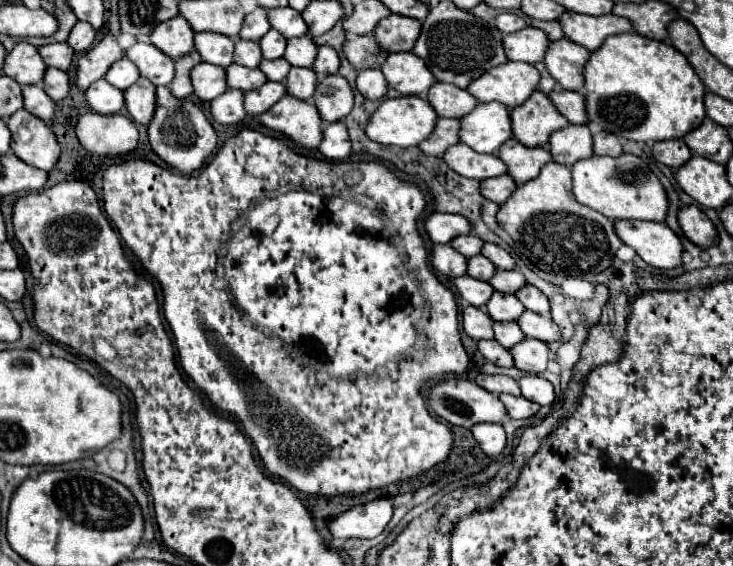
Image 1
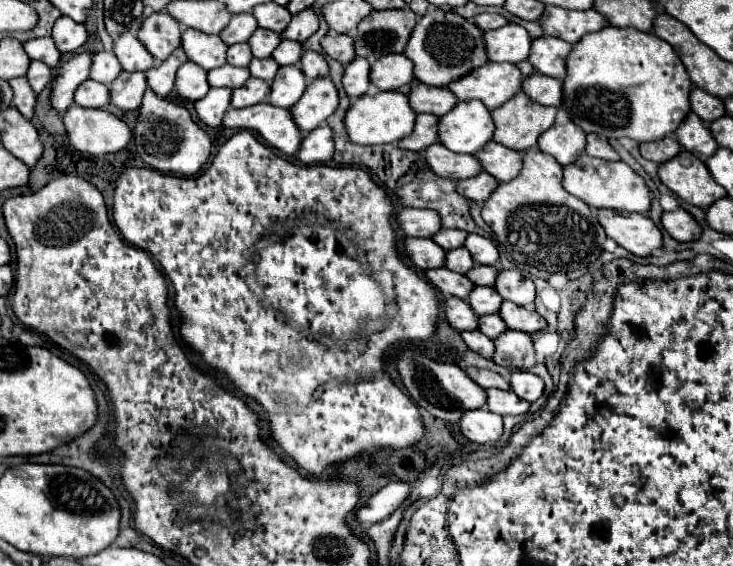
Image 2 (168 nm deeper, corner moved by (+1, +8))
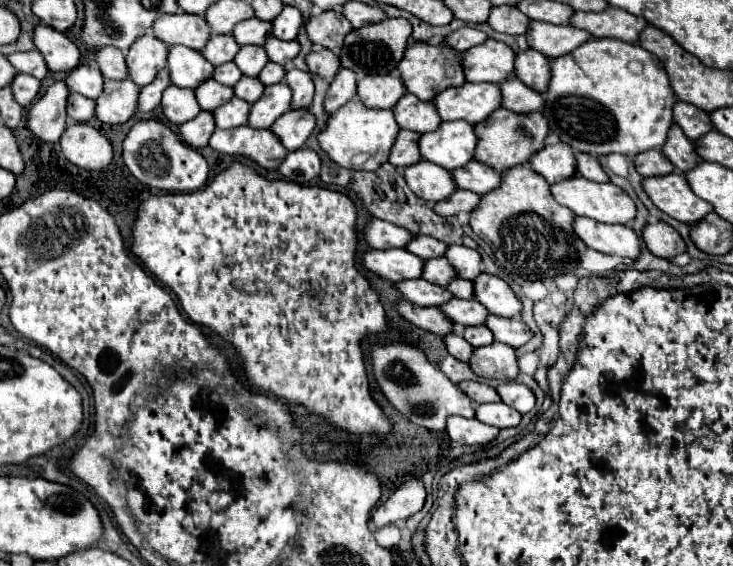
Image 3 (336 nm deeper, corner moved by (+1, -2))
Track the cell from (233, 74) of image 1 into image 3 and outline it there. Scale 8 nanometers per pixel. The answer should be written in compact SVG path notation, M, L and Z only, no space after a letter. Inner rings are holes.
M208 79L200 87L196 87L196 99L200 107L206 111L214 111L216 107L224 105L232 97L234 97L234 89L218 83L216 79Z

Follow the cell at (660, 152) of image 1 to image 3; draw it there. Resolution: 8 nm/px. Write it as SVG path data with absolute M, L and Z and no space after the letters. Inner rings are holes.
M652 149L652 151L644 151L640 153L636 159L636 171L642 177L654 177L654 175L668 175L674 171L674 165L666 159L666 155L660 149Z

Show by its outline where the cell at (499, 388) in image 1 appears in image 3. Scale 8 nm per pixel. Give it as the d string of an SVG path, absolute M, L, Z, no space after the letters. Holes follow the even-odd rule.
M462 381L458 385L472 401L476 403L492 403L492 401L500 401L500 395L494 387L486 385L486 383L478 383L478 381Z

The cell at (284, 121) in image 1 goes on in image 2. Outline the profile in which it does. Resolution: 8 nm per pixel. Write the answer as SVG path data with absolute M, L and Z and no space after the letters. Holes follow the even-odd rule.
M258 103L248 109L230 107L222 119L222 127L256 131L270 147L282 151L284 155L296 155L302 141L290 111L272 107L268 103Z

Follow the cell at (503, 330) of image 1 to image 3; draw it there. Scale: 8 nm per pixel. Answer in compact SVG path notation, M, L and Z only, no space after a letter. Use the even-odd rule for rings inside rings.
M480 325L480 327L466 327L464 339L468 339L468 343L472 343L474 347L484 347L484 345L490 345L494 341L494 335L488 327Z

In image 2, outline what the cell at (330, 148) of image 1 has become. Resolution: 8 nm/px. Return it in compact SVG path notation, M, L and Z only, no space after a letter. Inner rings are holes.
M320 125L302 139L296 157L302 165L312 165L312 163L326 163L332 159L332 155L334 155L332 131L328 125Z

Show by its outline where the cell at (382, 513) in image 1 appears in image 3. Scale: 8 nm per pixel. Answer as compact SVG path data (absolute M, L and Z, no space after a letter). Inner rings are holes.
M418 479L406 481L392 493L392 497L386 503L382 503L376 509L376 513L372 515L374 527L384 527L384 525L396 523L398 519L400 521L408 519L410 515L414 515L422 509L424 499L426 499L426 491L424 491L422 481L418 481Z

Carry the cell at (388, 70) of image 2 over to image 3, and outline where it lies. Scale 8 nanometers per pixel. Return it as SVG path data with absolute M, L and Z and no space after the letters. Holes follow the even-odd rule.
M366 75L358 81L360 101L374 109L392 109L404 93L404 81L394 75Z

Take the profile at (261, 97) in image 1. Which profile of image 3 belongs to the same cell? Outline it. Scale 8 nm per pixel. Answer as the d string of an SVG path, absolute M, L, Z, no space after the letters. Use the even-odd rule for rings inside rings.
M234 97L228 103L224 103L224 107L218 107L214 111L214 121L218 129L232 129L232 127L240 127L244 123L248 123L248 111L250 111L250 103Z

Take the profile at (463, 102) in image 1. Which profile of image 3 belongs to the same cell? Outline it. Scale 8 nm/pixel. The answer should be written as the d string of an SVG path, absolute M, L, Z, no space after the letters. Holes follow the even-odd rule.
M406 93L396 105L394 105L396 121L402 129L412 129L418 133L436 131L440 127L440 115L436 113L436 107L432 101L420 101L416 95Z

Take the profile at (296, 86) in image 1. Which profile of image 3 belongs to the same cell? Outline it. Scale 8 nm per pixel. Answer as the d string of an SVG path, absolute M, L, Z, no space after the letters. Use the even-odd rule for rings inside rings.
M284 81L268 85L264 89L264 95L250 109L248 125L254 129L268 129L290 107L292 107L292 89Z

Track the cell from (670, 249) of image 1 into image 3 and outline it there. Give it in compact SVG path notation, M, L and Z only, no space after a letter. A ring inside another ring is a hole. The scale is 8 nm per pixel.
M578 217L574 221L574 231L590 249L602 251L606 255L638 259L642 253L642 243L628 225L608 225Z

